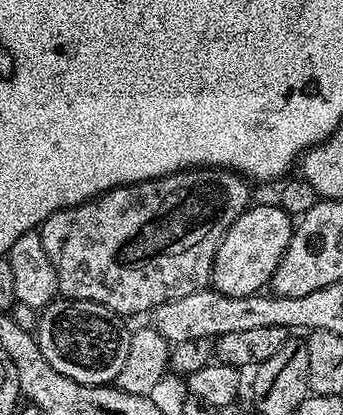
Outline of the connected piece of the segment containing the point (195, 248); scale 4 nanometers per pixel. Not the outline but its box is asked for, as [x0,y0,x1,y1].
[38,168,252,318]

